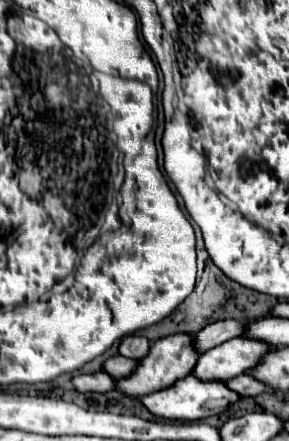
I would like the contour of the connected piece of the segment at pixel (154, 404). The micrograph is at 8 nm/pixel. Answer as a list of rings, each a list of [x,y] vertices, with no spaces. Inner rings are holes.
[[[190,373],[182,381],[176,381],[174,385],[166,387],[166,389],[144,395],[142,403],[148,407],[148,411],[152,411],[158,417],[178,419],[178,421],[198,421],[198,419],[206,419],[210,415],[218,415],[218,413],[226,411],[228,405],[236,403],[238,399],[242,399],[242,397],[238,393],[232,393],[232,389],[228,389],[226,383],[222,383],[222,381],[200,381],[198,377],[194,377]]]

